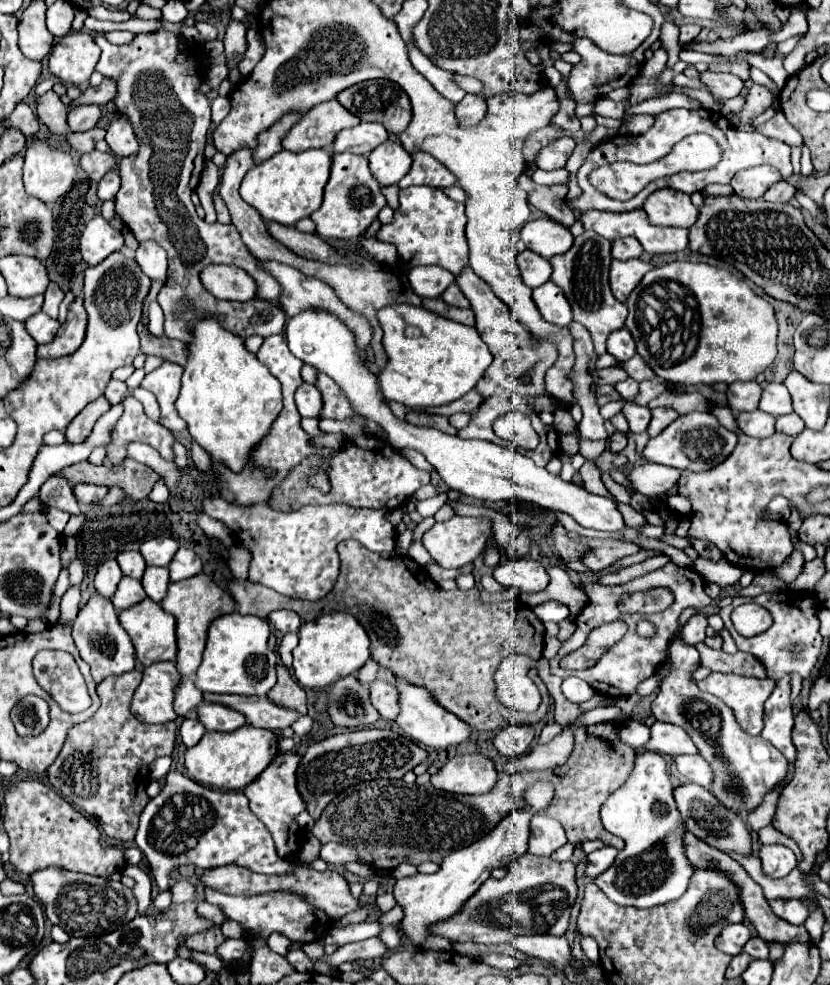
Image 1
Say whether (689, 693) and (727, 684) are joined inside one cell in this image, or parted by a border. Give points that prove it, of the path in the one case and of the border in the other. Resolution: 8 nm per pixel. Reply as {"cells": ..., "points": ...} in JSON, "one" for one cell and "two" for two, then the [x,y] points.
{"cells":"two","points":[[699,684],[699,688],[702,691],[715,695],[732,709],[736,716],[736,721],[738,721],[740,727],[748,735],[761,736]]}

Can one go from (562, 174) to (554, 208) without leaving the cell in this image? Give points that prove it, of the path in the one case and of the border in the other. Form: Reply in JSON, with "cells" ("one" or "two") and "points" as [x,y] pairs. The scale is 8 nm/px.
{"cells":"two","points":[[531,176],[532,179],[537,184],[540,185],[552,186],[567,184]]}

